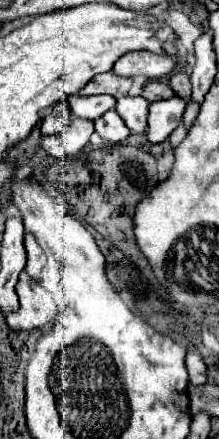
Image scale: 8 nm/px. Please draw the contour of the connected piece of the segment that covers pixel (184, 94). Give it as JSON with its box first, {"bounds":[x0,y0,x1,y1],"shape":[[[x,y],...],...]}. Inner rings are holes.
{"bounds":[170,70,192,100],"shape":[[[184,70],[172,74],[172,78],[170,78],[170,88],[176,92],[176,96],[180,96],[180,98],[184,98],[184,100],[190,100],[192,86],[190,86],[190,76],[188,76]]]}

